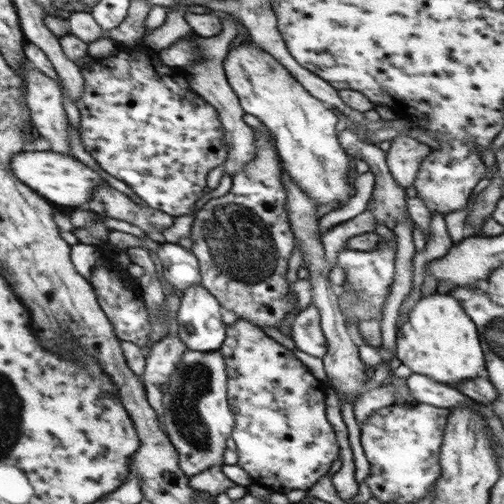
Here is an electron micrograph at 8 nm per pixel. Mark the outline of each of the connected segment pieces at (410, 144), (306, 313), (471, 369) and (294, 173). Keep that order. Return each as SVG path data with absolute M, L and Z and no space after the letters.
M400 133L391 140L390 150L386 152L386 162L393 179L407 189L415 181L420 163L433 150L426 144Z
M311 303L295 316L290 336L296 349L322 359L326 354L327 340L320 326L320 317L317 306Z
M434 293L410 309L409 317L397 329L396 358L415 374L422 374L450 387L483 376L486 362L477 326L451 293Z
M242 43L234 49L229 49L225 60L227 82L239 98L240 106L246 114L259 118L273 136L276 149L293 183L302 189L315 204L336 204L332 210L344 208L351 200L351 192L355 190L356 182L350 183L350 158L342 150L336 134L338 117L325 102L310 95L302 85L282 66L278 60L266 51Z

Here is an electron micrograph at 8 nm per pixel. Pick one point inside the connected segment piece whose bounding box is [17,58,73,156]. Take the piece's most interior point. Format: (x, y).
(44, 98)

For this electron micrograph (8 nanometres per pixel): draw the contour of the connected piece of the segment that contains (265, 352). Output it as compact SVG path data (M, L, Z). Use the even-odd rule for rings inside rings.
M239 319L226 327L226 336L219 349L228 372L228 402L234 414L232 440L236 443L238 463L252 478L253 483L283 495L290 490L308 491L319 478L326 476L339 457L339 444L334 428L327 418L325 396L328 386L317 380L295 357L268 336L261 327Z

